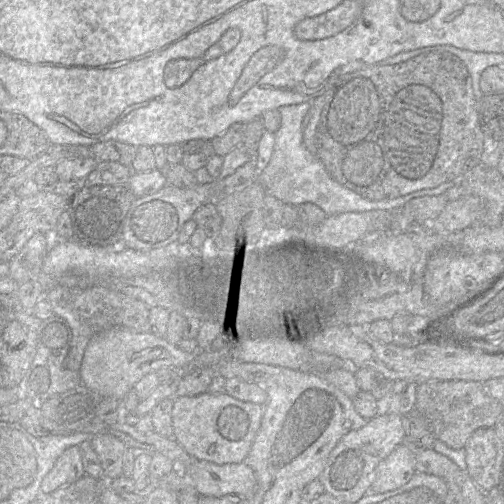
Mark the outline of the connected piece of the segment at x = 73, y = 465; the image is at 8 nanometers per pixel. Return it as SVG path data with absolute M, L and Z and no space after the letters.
M79 446L67 448L44 477L40 492L50 493L65 487L85 475Z

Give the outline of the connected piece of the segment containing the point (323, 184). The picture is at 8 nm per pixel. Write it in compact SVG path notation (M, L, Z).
M302 102L278 108L281 114L281 123L275 132L274 151L269 164L262 171L259 171L257 175L257 180L263 185L267 194L278 198L284 203L293 205L307 202L313 203L321 208L326 216L330 216L346 212L400 208L414 198L441 195L453 187L453 181L448 181L435 188L419 190L392 200L371 201L363 198L334 180L318 157L305 147L303 141L303 118L308 112L310 105L309 102Z

